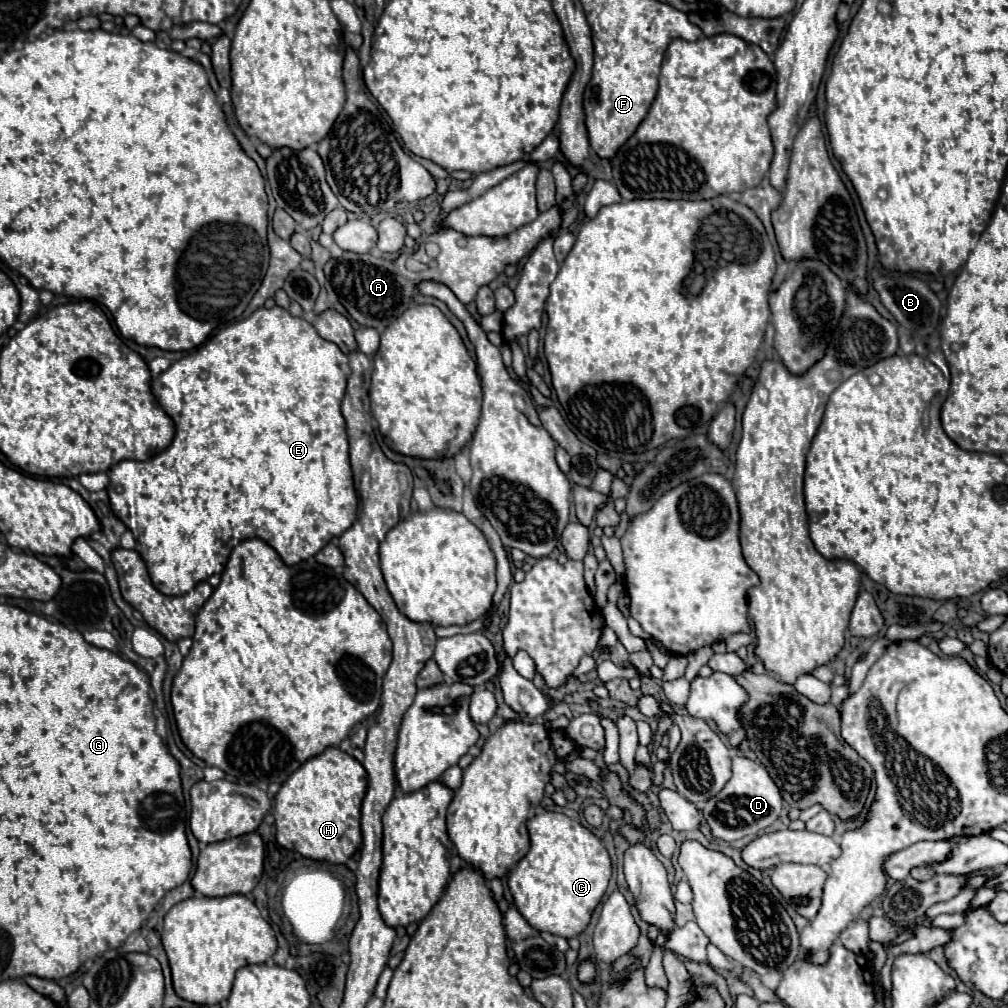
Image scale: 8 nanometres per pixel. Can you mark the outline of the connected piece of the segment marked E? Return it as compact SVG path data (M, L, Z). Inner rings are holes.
M263 307L263 309L257 309L245 321L233 323L225 327L223 331L219 331L205 345L197 347L195 353L185 355L183 359L175 361L167 371L163 371L151 383L153 395L157 397L159 405L165 409L165 413L173 419L177 427L173 443L149 461L121 461L113 469L109 469L107 475L111 483L107 487L107 493L109 493L113 513L133 533L137 541L135 551L145 561L153 585L163 595L185 595L197 583L207 581L215 573L221 573L225 569L231 549L239 545L241 541L259 537L281 555L285 565L297 565L299 561L313 557L333 537L345 533L353 525L359 501L357 501L357 493L353 487L353 475L349 467L349 445L347 445L347 433L345 433L345 419L341 415L341 399L345 395L345 385L347 385L349 375L351 375L349 359L339 351L335 343L321 339L313 325L309 325L301 317L289 315L289 311L281 307L273 307L273 309Z

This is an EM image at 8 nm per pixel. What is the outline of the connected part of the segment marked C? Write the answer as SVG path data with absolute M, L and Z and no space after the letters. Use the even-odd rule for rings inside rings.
M545 811L527 821L531 849L509 871L507 885L513 895L513 905L537 931L547 931L559 937L575 937L585 931L591 913L601 903L609 879L611 859L603 843L585 829L579 821L563 813Z

